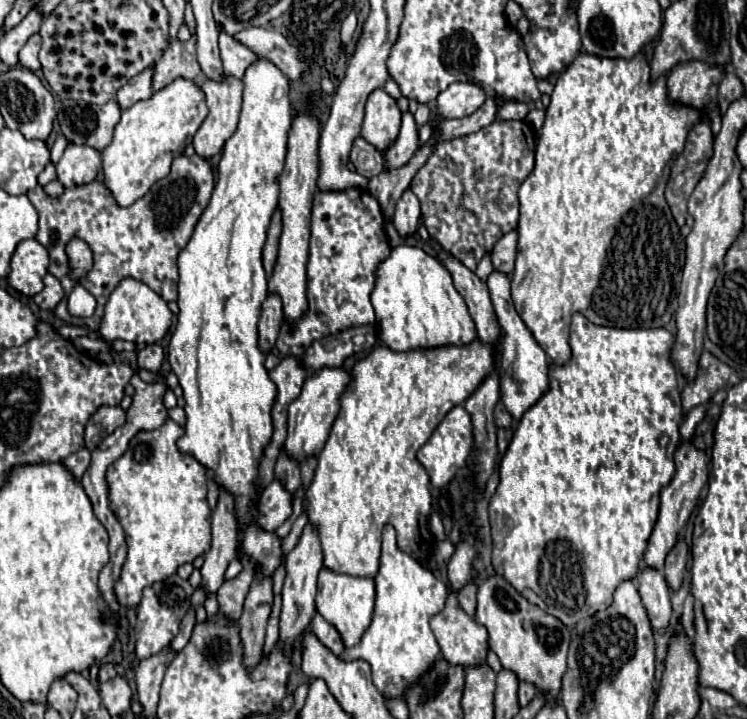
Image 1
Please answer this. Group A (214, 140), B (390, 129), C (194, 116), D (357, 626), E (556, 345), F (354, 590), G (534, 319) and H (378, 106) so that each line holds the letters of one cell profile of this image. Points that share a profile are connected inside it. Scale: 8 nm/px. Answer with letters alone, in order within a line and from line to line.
A
B H
C
D F
E G

